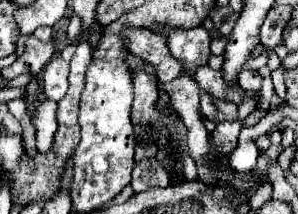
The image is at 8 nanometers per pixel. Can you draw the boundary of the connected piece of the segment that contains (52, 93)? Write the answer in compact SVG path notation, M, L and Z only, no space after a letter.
M61 56L49 60L43 68L43 92L47 98L59 102L67 94L67 76L69 76L69 62Z

